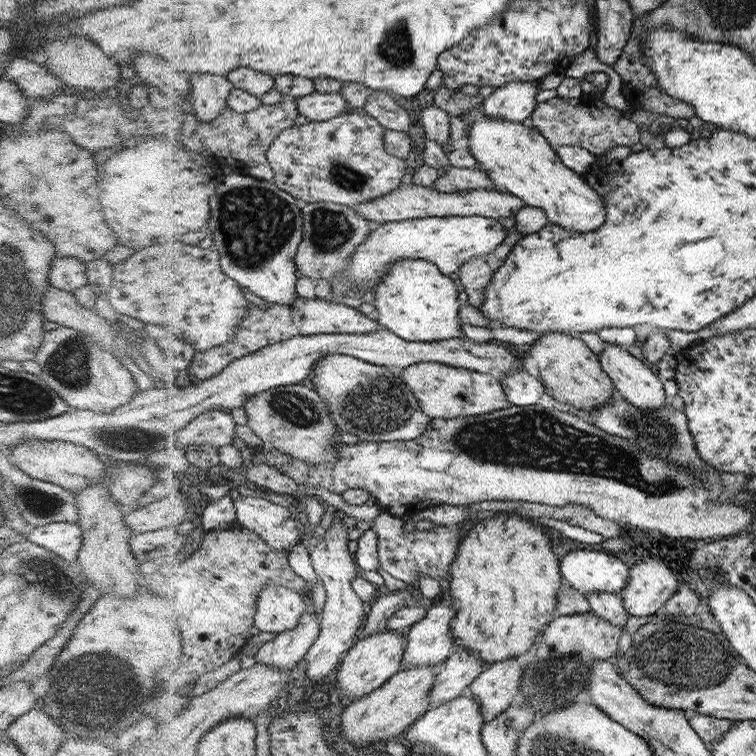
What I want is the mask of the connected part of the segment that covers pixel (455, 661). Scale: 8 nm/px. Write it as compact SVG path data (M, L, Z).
M456 649L436 674L436 681L429 701L431 708L442 705L465 694L470 683L483 672L480 655L464 649Z

